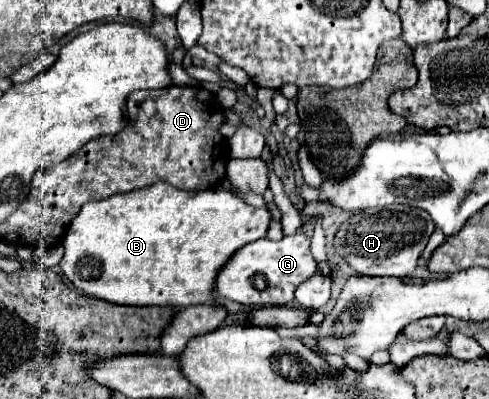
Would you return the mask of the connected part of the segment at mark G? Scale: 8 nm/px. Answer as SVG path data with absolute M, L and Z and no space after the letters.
M304 232L284 236L278 242L268 238L254 240L246 248L238 250L238 256L222 268L218 274L216 292L226 300L234 300L246 306L288 306L294 304L296 288L314 276L318 262L310 254L310 238Z

